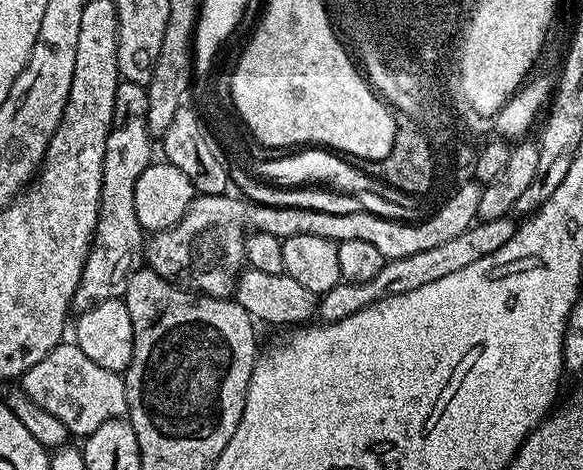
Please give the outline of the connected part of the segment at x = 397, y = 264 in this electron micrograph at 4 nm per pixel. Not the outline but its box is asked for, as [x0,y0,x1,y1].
[317,216,516,323]

